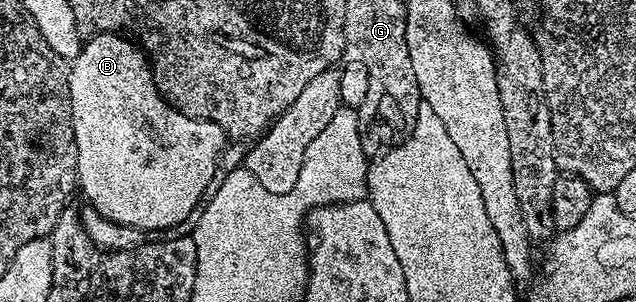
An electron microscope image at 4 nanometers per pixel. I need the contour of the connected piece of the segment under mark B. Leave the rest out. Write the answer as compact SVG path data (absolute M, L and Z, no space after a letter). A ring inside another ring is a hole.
M120 33L116 34L98 34L90 37L88 41L82 45L79 56L72 59L69 66L69 103L71 104L71 116L73 117L73 131L75 132L75 148L77 149L77 186L79 187L79 194L82 194L99 213L105 218L110 218L113 222L118 222L121 226L134 226L137 230L165 230L161 232L169 232L172 226L177 226L180 222L185 222L191 215L198 209L199 203L193 199L193 146L197 146L197 150L207 150L207 166L219 166L221 159L221 149L224 148L225 142L227 143L227 135L222 132L221 129L214 122L208 122L207 120L199 120L198 118L192 118L191 116L183 116L183 112L179 112L173 106L168 106L166 102L158 94L155 84L153 83L153 71L149 64L149 59L145 57L144 53L128 37L122 36Z

